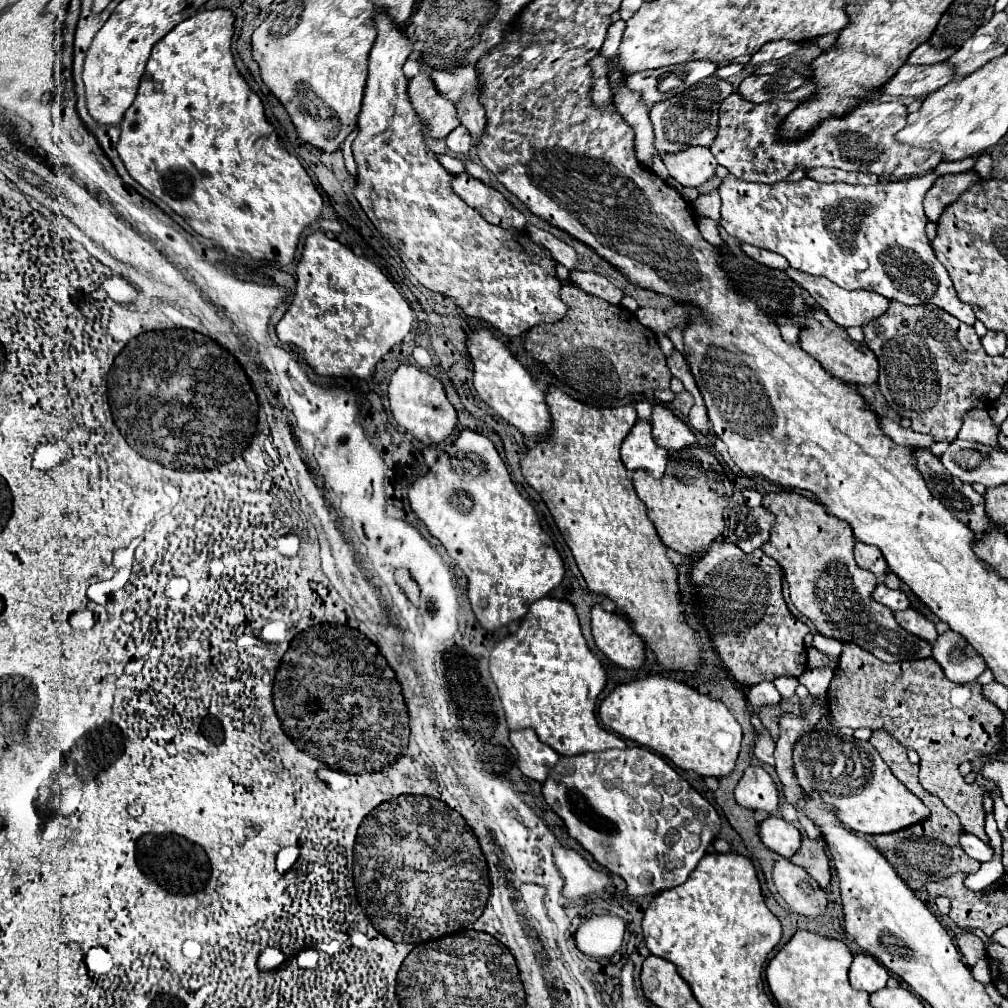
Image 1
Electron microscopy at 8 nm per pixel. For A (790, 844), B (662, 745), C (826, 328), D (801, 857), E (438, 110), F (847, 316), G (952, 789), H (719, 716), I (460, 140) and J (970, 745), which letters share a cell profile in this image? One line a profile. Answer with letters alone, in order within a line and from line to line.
A
B H
C
D
E
F
G J
I

